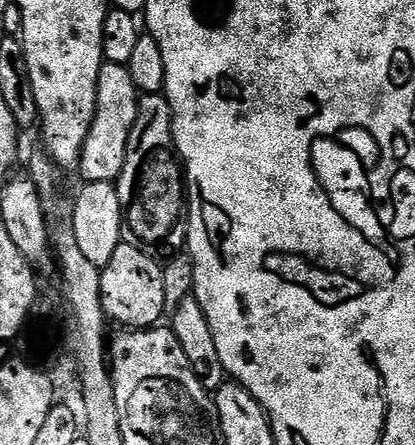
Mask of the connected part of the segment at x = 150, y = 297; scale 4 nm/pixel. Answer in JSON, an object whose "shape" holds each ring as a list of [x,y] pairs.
{"shape":[[[122,241],[112,252],[112,260],[101,267],[102,307],[111,323],[119,322],[122,328],[149,328],[159,325],[167,313],[164,300],[164,272],[153,253],[141,246]]]}

